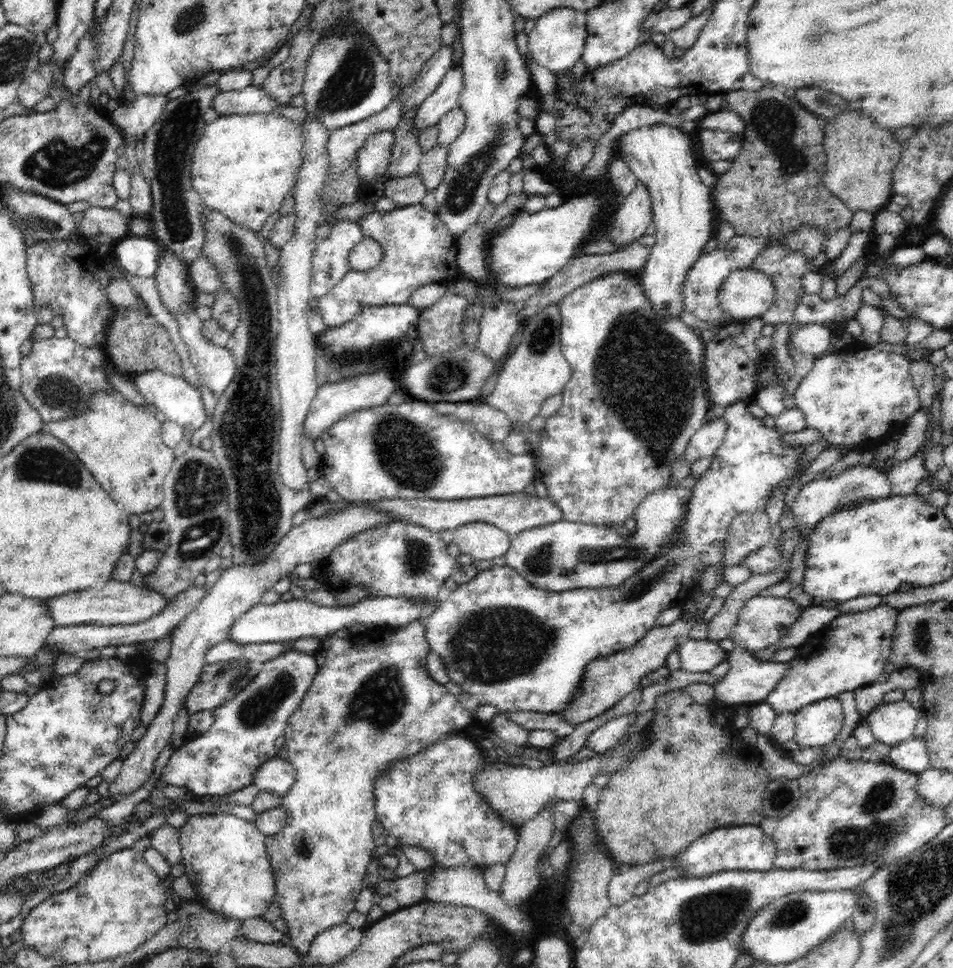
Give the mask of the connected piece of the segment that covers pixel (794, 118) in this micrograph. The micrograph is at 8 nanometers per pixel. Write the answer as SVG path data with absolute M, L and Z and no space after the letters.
M770 86L760 91L734 90L724 94L729 110L744 121L743 147L727 171L718 176L713 186L712 200L716 220L723 220L734 229L735 236L786 236L802 224L815 224L817 230L834 235L848 226L852 211L824 186L827 156L824 150L824 121L808 112L794 96L783 88Z

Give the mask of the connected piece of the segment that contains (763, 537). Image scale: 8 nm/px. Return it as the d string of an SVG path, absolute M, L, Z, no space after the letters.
M764 510L736 514L728 528L722 564L738 566L744 556L769 545L772 525Z

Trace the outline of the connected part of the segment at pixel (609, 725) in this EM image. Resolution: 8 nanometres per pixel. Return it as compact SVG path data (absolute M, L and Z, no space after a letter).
M632 710L630 714L624 714L624 716L618 716L618 718L608 720L608 722L600 726L598 730L590 733L586 744L588 743L598 754L606 752L610 747L618 744L619 740L628 730L628 727L637 718L638 716L635 716L635 711Z

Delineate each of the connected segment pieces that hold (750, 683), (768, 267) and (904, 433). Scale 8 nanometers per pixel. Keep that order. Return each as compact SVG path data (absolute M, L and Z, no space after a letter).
M740 648L732 652L728 659L729 671L716 684L712 684L712 687L714 687L714 703L720 707L732 704L750 704L750 702L754 704L762 703L774 690L778 680L790 670L790 663L760 661L750 654L747 648Z
M766 245L751 262L751 267L772 278L774 288L776 289L774 306L771 307L771 310L764 312L763 315L765 325L792 325L795 322L794 312L798 307L799 299L805 294L804 287L802 287L802 276L804 276L806 272L817 270L812 268L812 265L808 263L808 259L806 259L800 251L788 249L784 247L784 245Z
M924 407L917 410L916 414L913 414L910 418L907 418L904 428L895 440L898 450L891 459L885 461L891 467L889 469L880 468L880 471L888 474L891 468L898 464L898 461L906 460L920 451L920 447L926 440L926 434L929 430L928 424L931 423L930 418L930 411L926 411Z

